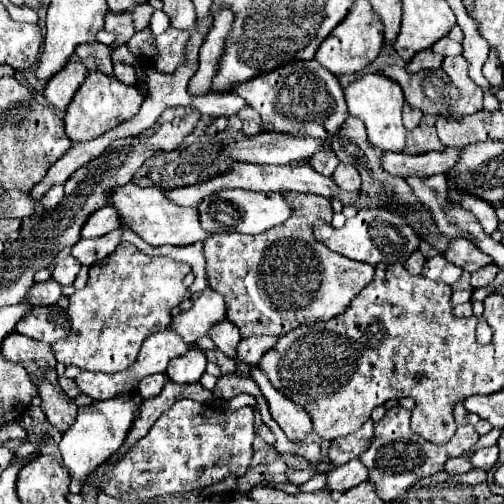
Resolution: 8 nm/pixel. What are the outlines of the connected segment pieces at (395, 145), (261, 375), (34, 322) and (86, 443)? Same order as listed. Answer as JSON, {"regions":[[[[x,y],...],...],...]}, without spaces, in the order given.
{"regions":[[[[364,75],[350,83],[344,91],[346,103],[348,103],[348,113],[356,115],[364,121],[368,129],[368,141],[372,147],[378,147],[382,151],[394,151],[394,153],[404,153],[406,147],[406,127],[402,123],[402,105],[404,105],[404,95],[398,83],[386,79],[384,75]]],[[[252,365],[250,367],[250,377],[252,381],[260,387],[262,395],[268,401],[270,407],[270,415],[272,419],[280,425],[280,429],[286,433],[286,437],[290,441],[302,441],[306,439],[306,435],[312,429],[312,421],[310,415],[306,411],[302,411],[302,407],[298,407],[294,401],[290,401],[286,395],[282,395],[266,377],[266,373],[258,367]]],[[[32,307],[30,315],[18,323],[16,331],[52,345],[70,331],[70,319],[60,307]]],[[[120,395],[106,401],[94,401],[92,405],[78,409],[78,417],[74,425],[60,439],[60,453],[64,467],[68,469],[70,475],[71,493],[79,494],[86,477],[106,459],[110,459],[114,451],[118,451],[122,439],[126,437],[126,427],[130,427],[130,421],[134,421],[134,415],[138,413],[140,401],[142,401],[140,395]]]]}

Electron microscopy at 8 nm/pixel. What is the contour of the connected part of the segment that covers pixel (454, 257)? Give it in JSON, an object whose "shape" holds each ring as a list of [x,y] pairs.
{"shape":[[[452,239],[452,243],[450,243],[450,247],[446,249],[444,257],[446,257],[450,263],[456,263],[458,267],[462,267],[464,271],[470,271],[470,273],[474,273],[474,271],[478,271],[478,269],[482,269],[482,267],[486,267],[486,265],[492,263],[490,255],[482,253],[482,251],[480,251],[472,241],[468,241],[468,239]]]}

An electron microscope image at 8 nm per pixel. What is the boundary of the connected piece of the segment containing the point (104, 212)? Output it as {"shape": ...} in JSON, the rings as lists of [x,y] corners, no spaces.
{"shape":[[[112,205],[102,207],[86,221],[86,227],[82,227],[82,237],[102,237],[118,227],[120,227],[118,211]]]}

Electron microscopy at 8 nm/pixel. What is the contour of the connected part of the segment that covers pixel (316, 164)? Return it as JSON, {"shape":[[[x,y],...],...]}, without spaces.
{"shape":[[[318,151],[318,153],[320,155],[314,155],[314,159],[310,159],[310,165],[314,171],[330,177],[338,165],[338,157],[332,151]]]}

